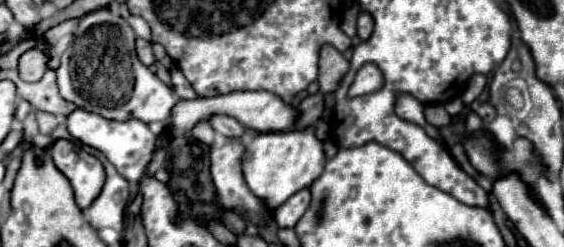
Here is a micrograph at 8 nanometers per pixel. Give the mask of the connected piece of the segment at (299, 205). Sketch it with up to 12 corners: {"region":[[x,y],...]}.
{"region":[[304,188],[274,210],[280,228],[294,228],[310,204]]}

